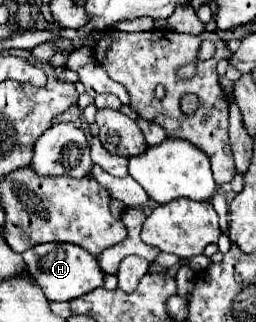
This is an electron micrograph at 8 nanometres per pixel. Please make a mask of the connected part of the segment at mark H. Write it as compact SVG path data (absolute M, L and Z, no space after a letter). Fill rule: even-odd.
M44 243L30 247L24 253L24 261L28 273L38 281L50 301L72 301L104 283L104 273L100 271L96 257L74 243Z

